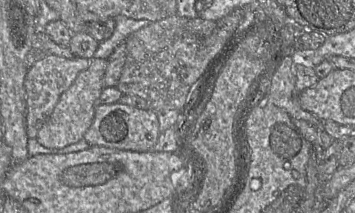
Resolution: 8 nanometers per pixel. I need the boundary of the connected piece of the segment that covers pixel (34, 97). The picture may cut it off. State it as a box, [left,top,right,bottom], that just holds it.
[24,55,90,139]

